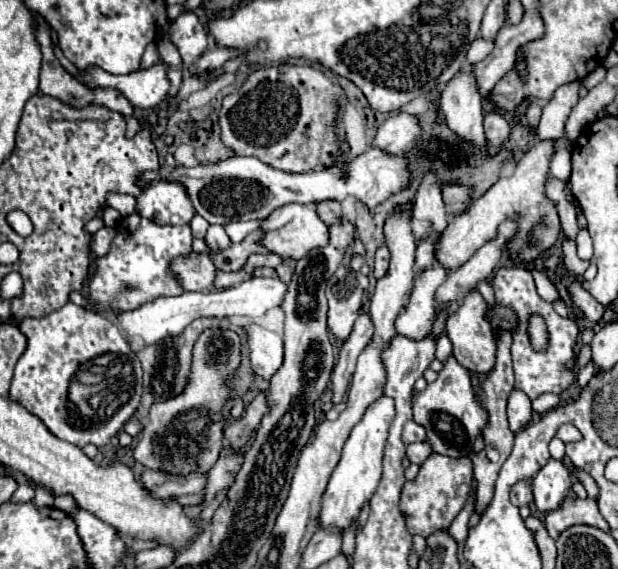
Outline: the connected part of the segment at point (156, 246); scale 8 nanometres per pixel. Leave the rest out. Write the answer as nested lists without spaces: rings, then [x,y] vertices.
[[[132,214],[116,226],[116,232],[118,234],[112,242],[112,250],[94,260],[96,272],[90,280],[90,302],[96,304],[96,312],[102,312],[104,308],[114,312],[134,310],[158,296],[182,294],[180,284],[168,272],[168,262],[170,258],[188,254],[192,250],[190,226],[156,224],[140,214]]]

